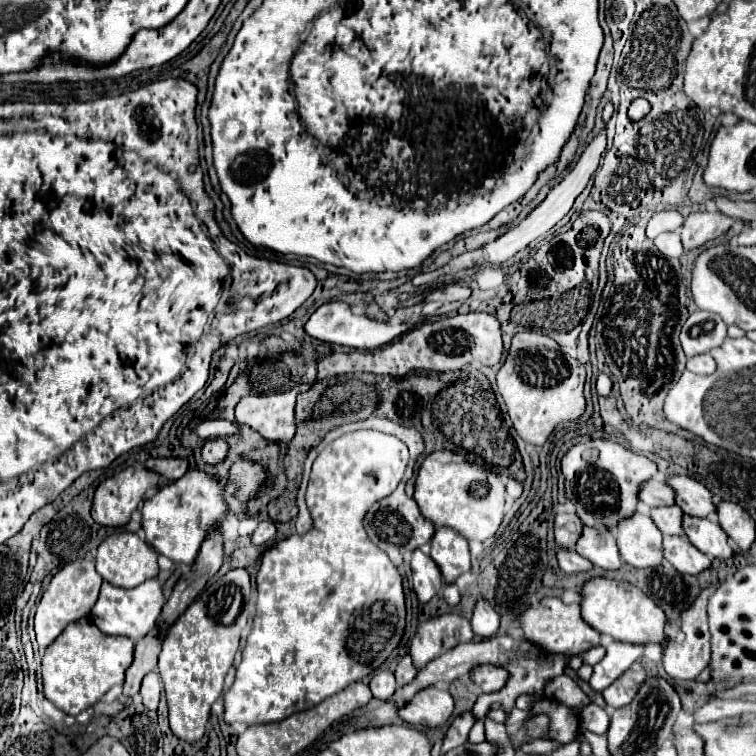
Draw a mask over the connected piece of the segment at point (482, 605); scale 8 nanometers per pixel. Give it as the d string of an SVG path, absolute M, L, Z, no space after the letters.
M485 598L475 602L471 626L473 626L473 632L477 636L483 636L483 638L491 638L497 632L497 628L499 628L499 614L493 610L493 606Z

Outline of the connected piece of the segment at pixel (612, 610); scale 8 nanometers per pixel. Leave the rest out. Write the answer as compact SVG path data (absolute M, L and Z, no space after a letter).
M595 576L593 580L587 580L581 588L581 610L583 620L595 628L601 634L609 634L613 640L619 642L631 642L631 644L649 644L649 642L663 642L665 632L665 614L647 598L637 586L629 582L609 580L603 576Z

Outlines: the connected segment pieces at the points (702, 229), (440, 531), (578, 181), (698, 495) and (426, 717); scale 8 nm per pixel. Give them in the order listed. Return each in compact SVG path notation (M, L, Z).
M693 212L687 216L681 228L681 242L685 250L693 250L707 240L713 240L727 232L733 224L733 218L721 212Z
M437 528L431 538L431 558L439 566L445 582L455 582L471 568L467 540L451 528Z
M603 128L603 130L583 148L583 152L581 152L577 164L561 178L559 184L555 184L555 186L549 190L547 198L545 198L525 220L521 220L515 228L509 228L505 234L501 234L501 236L495 238L493 242L489 242L489 244L477 248L477 250L471 250L471 252L467 252L467 254L457 256L457 258L453 260L455 270L467 270L467 268L475 268L475 266L481 266L481 264L501 264L501 262L513 258L517 252L525 250L531 240L535 240L535 238L543 236L545 232L549 232L549 230L571 210L575 198L583 192L583 188L587 186L589 178L591 178L593 172L599 168L599 160L601 160L601 156L603 156L605 148L607 148L607 132L605 132L605 128Z
M673 474L667 476L665 482L675 492L675 504L681 506L685 514L691 516L711 516L715 512L715 504L711 500L711 492L691 476Z
M427 686L419 690L403 708L397 710L399 718L407 724L421 726L441 726L449 720L453 712L453 698L447 690L437 686Z

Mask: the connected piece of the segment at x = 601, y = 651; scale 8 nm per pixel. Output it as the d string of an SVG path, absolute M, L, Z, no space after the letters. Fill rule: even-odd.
M595 646L595 648L591 648L591 650L581 654L583 664L589 664L589 666L595 666L603 656L605 656L605 648L603 646Z

